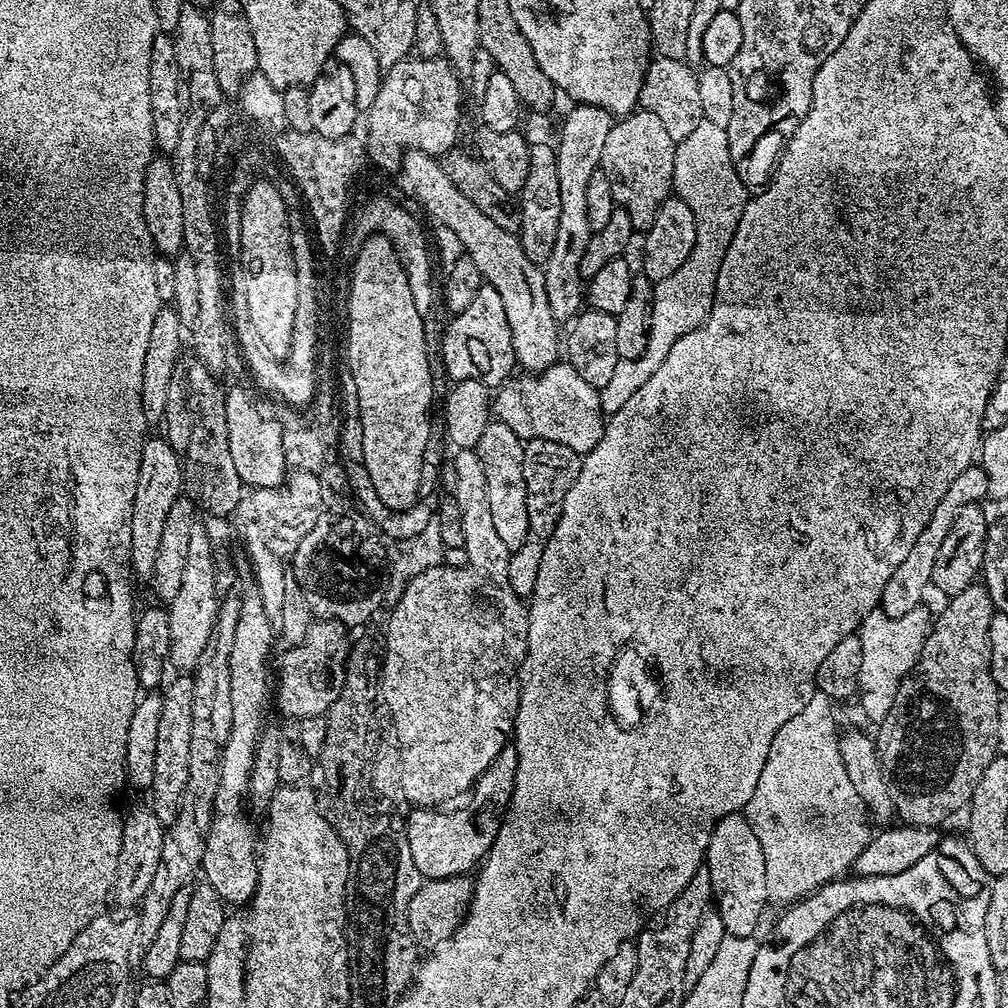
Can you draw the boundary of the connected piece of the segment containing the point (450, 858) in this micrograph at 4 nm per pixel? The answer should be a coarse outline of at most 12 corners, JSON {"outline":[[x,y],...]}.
{"outline":[[420,806],[406,821],[421,877],[471,873],[492,849],[464,812]]}

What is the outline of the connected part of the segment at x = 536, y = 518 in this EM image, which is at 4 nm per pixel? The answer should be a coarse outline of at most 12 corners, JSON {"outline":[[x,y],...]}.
{"outline":[[549,440],[524,444],[528,530],[540,542],[556,517],[581,453]]}

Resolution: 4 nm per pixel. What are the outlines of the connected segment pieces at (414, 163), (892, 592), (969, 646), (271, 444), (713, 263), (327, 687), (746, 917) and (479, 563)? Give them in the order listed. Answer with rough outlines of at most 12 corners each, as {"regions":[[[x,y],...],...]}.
{"regions":[[[433,155],[401,171],[501,295],[517,365],[557,363],[543,269]],[[961,479],[934,506],[878,608],[901,618],[925,603],[938,550],[966,503]],[[983,583],[935,613],[874,732],[895,815],[939,829],[1000,750]],[[228,388],[226,434],[241,485],[278,488],[290,469],[276,420]],[[727,128],[677,143],[672,187],[694,250],[655,281],[646,350],[599,389],[605,414],[708,320],[718,266],[750,199]],[[309,623],[281,651],[276,704],[325,715],[344,685],[347,629]],[[743,813],[715,824],[710,870],[722,930],[755,935],[769,903],[762,846]],[[473,449],[455,453],[454,495],[467,567],[507,585],[513,553],[490,518]]]}

